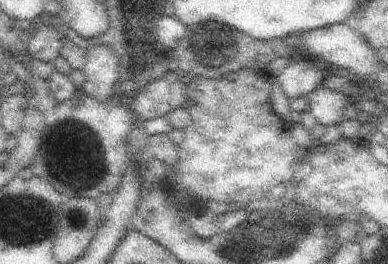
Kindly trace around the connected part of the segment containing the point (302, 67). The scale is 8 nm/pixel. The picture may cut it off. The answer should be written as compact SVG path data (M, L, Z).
M312 58L293 61L274 81L279 83L289 98L306 97L310 95L324 79L319 63Z

